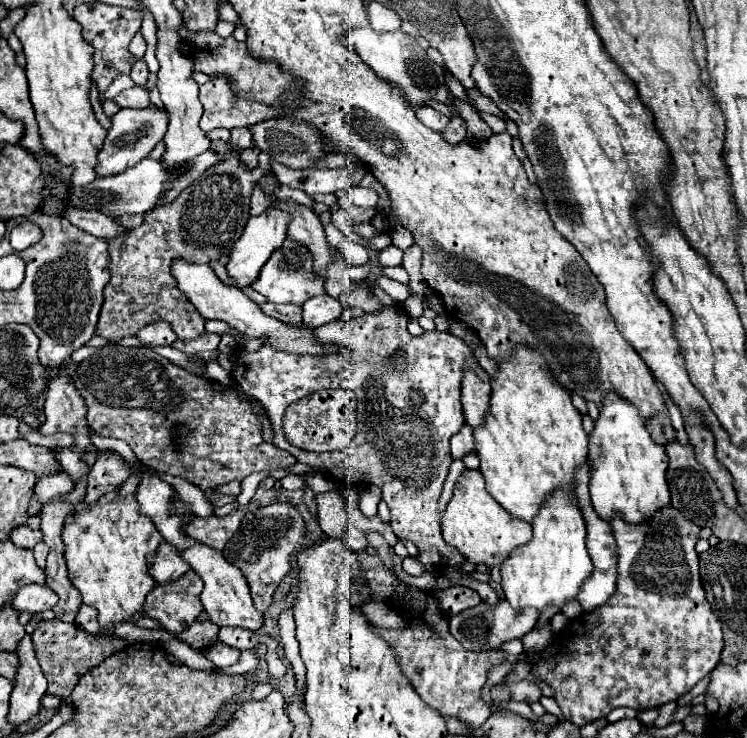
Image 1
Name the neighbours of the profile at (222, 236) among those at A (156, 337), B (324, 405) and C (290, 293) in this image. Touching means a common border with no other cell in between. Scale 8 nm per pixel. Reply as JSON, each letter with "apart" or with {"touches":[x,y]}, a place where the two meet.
{"A":{"touches":[159,321]},"B":"apart","C":"apart"}

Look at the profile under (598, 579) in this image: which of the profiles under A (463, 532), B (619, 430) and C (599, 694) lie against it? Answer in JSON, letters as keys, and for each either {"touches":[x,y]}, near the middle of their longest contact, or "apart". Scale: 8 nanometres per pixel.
{"A":"apart","B":{"touches":[590,498]},"C":{"touches":[617,570]}}

